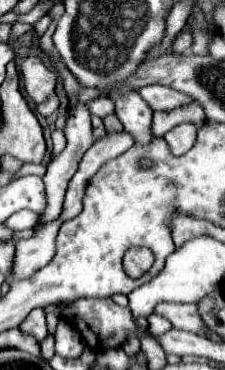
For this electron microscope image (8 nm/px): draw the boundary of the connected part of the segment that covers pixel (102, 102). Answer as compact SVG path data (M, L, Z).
M94 98L86 104L86 108L90 110L90 114L96 114L96 116L104 118L110 112L114 112L114 102L110 102L110 98Z

